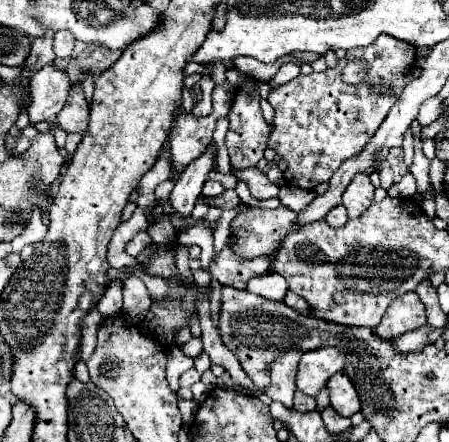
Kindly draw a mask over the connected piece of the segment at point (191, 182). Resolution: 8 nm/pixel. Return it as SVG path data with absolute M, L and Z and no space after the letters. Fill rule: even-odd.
M206 149L206 153L192 161L186 167L186 171L176 179L176 187L170 193L174 215L190 217L210 171L212 171L212 149Z

